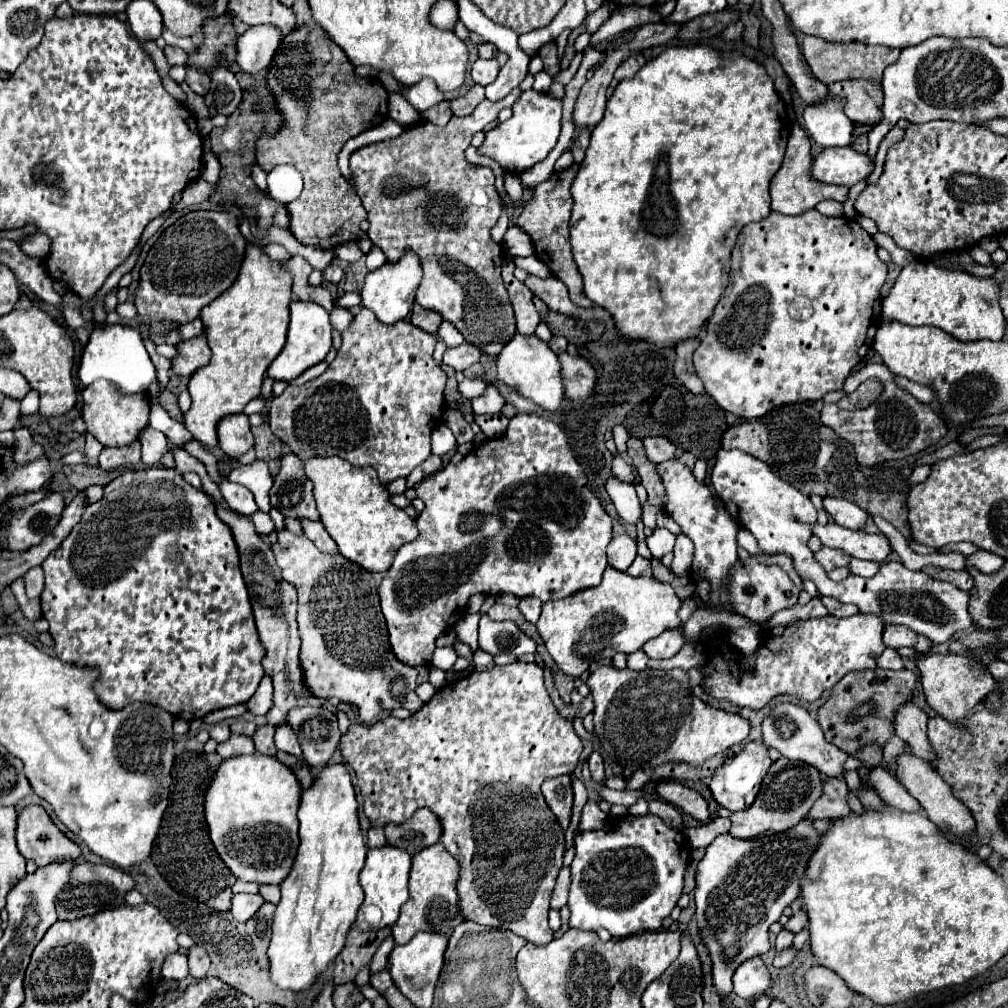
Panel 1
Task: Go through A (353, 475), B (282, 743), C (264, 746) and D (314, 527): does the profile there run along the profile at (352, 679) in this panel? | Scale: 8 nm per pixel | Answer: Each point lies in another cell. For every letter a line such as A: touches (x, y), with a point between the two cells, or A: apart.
A: touches (354, 562)
B: apart
C: apart
D: touches (316, 545)

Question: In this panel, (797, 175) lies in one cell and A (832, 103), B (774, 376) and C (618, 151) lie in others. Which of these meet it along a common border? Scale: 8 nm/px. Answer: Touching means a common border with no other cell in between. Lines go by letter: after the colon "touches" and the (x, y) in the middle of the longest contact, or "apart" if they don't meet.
A: touches (808, 134)
B: touches (792, 214)
C: touches (780, 166)

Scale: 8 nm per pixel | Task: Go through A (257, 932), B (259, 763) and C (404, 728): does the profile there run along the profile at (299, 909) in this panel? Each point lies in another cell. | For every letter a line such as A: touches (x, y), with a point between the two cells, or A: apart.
A: touches (271, 936)
B: touches (297, 835)
C: touches (348, 768)

